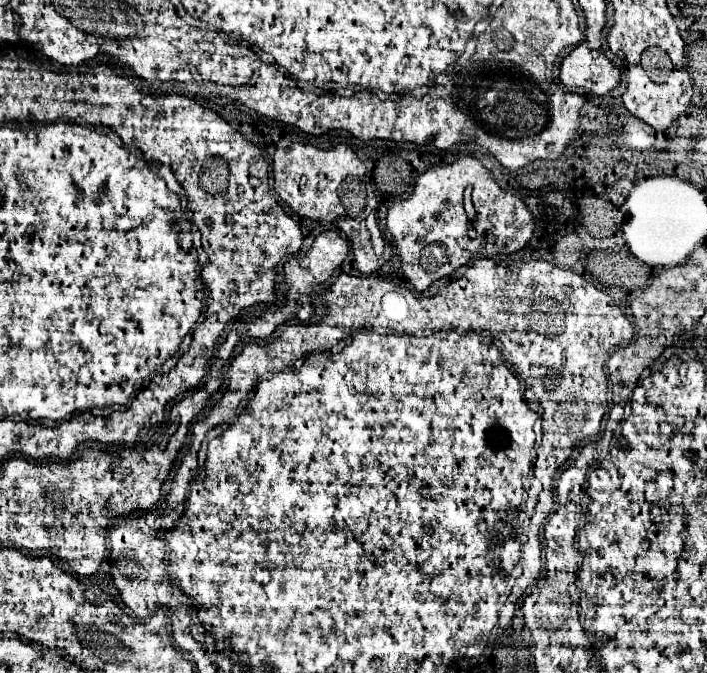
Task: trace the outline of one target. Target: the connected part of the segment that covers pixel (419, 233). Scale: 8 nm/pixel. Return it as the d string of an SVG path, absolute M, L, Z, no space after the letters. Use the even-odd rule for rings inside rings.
M472 156L461 157L451 164L445 164L445 167L433 167L419 173L413 193L389 207L387 227L399 251L403 273L417 291L425 291L441 277L449 277L478 253L484 256L516 253L525 247L535 231L533 215L527 211L523 201L507 192L503 198L503 190L495 183L491 172ZM466 185L473 187L473 205L477 211L473 221L473 227L477 229L477 237L474 238L467 237L469 221L463 209Z

